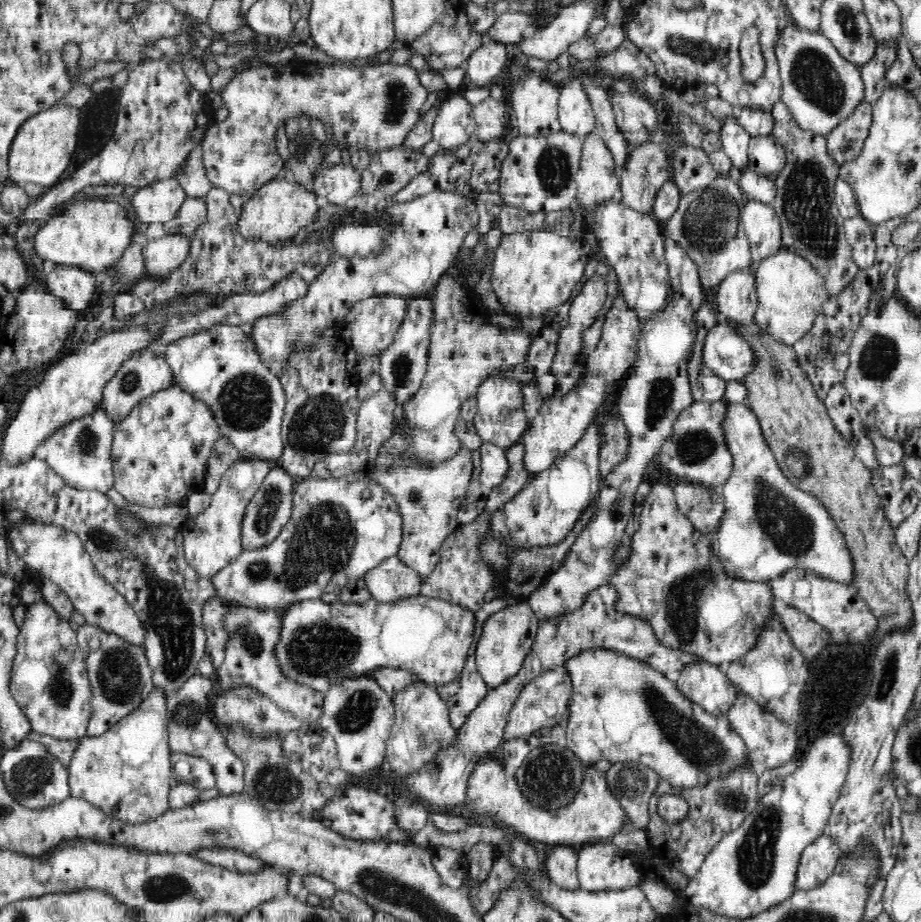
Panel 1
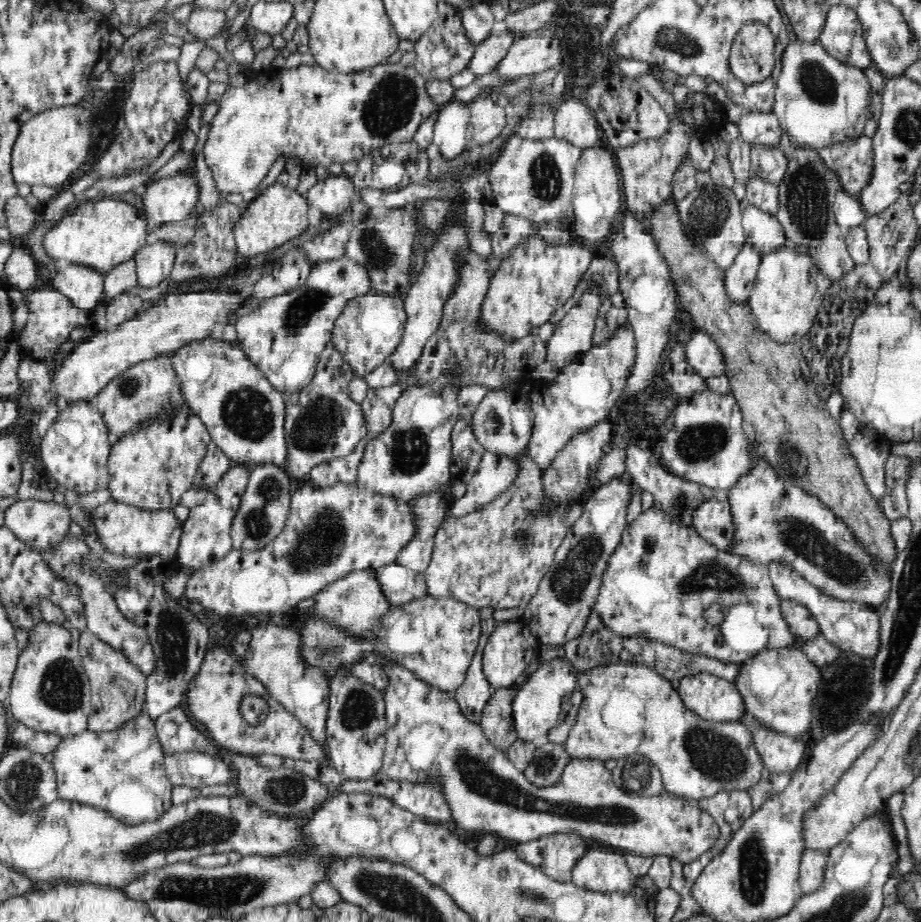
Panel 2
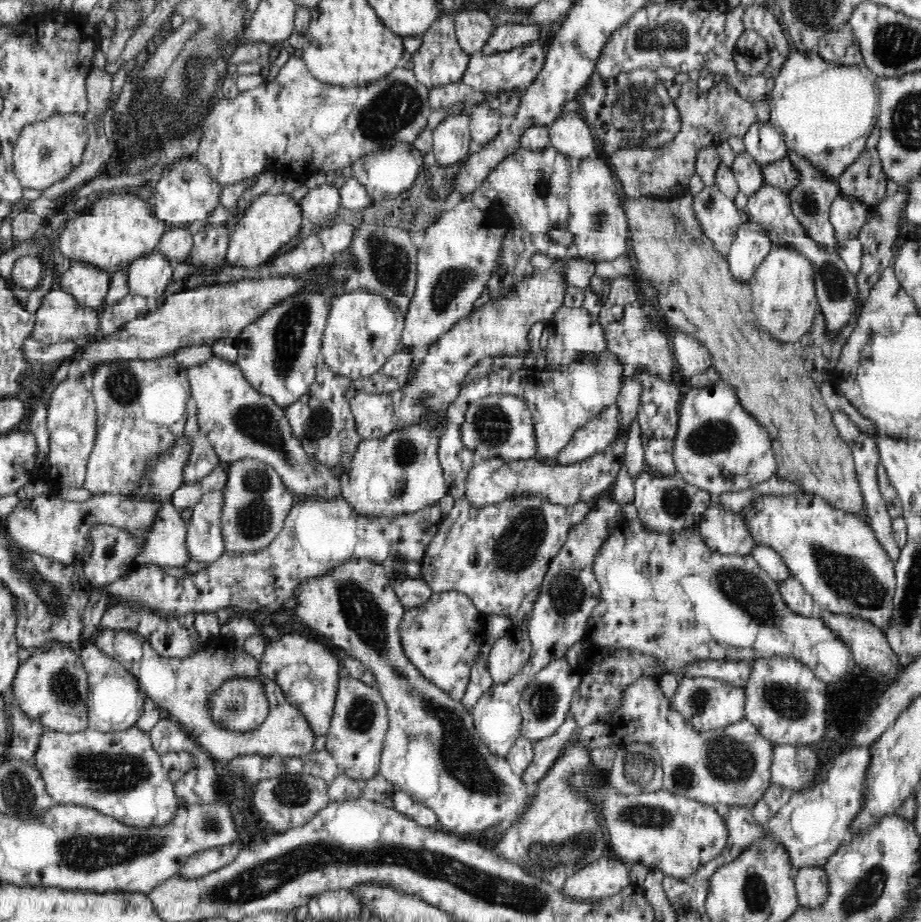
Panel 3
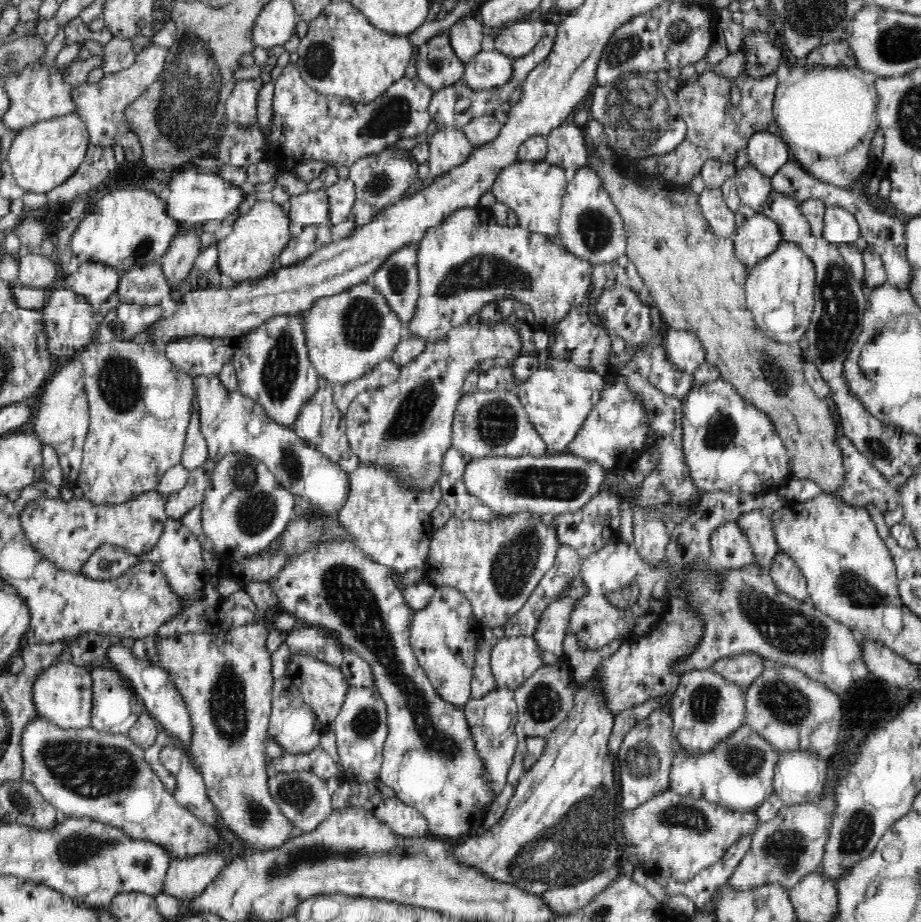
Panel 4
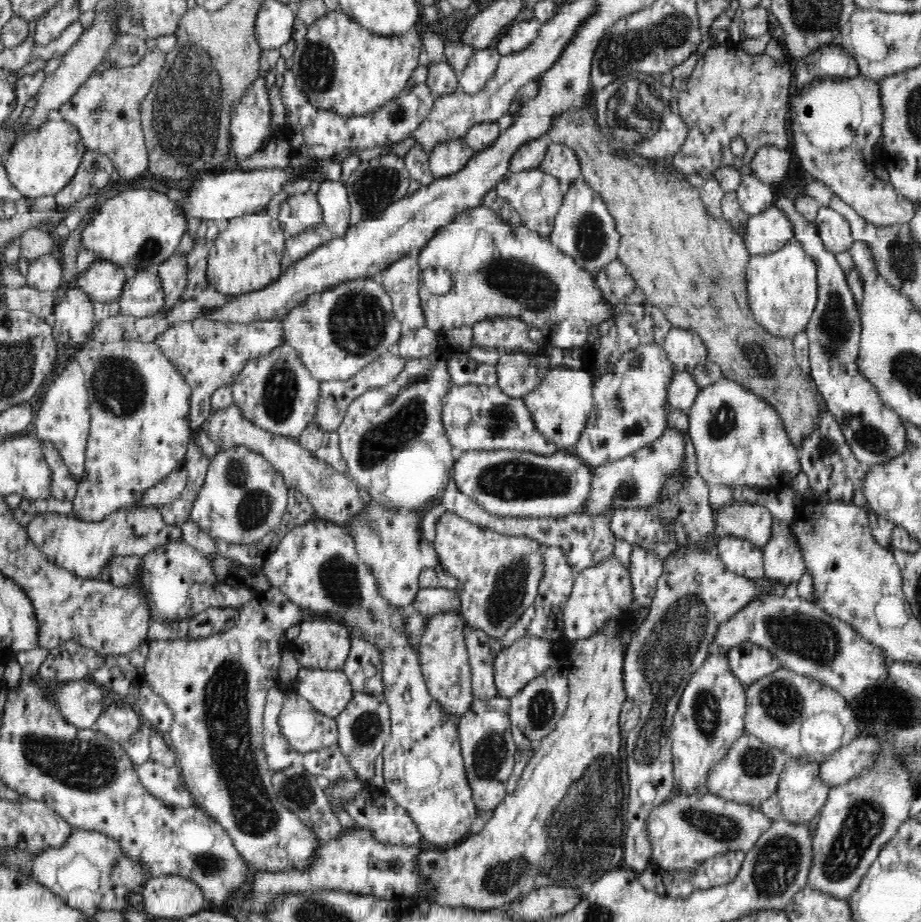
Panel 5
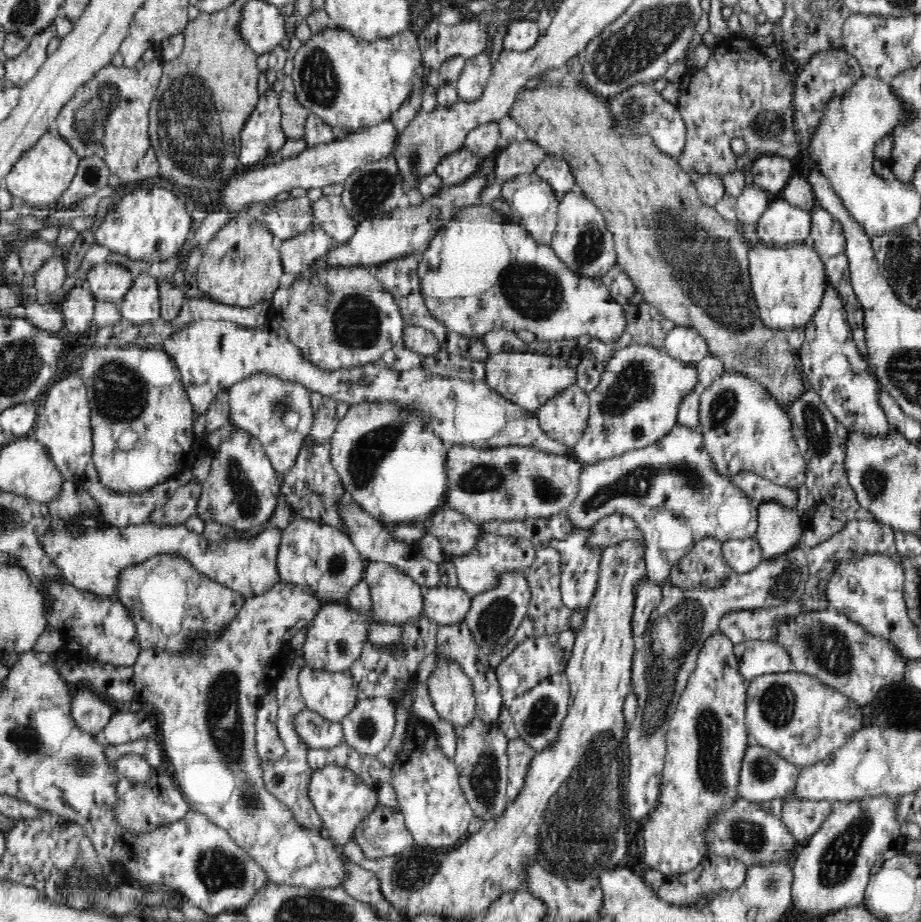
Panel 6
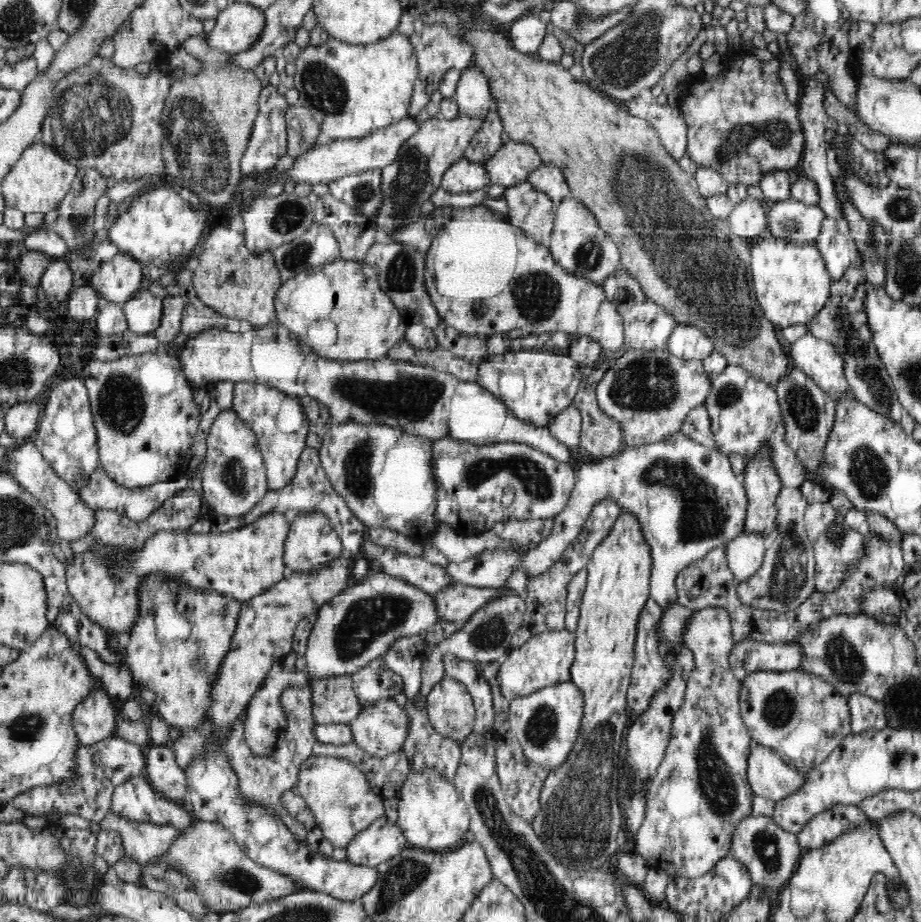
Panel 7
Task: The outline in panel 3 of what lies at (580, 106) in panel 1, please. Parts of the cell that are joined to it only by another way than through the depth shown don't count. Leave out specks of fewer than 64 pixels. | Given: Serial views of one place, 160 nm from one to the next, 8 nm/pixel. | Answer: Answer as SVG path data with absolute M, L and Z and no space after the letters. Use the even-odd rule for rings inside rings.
M564 111L549 125L550 144L574 161L573 168L582 159L596 156L592 133L580 111Z

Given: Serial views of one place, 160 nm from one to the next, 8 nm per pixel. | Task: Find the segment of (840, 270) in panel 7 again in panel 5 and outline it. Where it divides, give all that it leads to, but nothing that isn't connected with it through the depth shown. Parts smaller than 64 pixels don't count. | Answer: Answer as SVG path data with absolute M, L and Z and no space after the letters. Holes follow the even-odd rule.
M819 207L815 225L824 246L832 252L849 250L855 241L852 238L852 225L835 208Z

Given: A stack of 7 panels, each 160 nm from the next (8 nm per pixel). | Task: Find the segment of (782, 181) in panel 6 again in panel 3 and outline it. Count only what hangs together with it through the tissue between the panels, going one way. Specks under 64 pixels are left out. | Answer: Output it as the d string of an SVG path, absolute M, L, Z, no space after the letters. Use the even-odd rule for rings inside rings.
M767 120L754 122L744 134L744 146L759 165L787 157L788 147L783 134Z

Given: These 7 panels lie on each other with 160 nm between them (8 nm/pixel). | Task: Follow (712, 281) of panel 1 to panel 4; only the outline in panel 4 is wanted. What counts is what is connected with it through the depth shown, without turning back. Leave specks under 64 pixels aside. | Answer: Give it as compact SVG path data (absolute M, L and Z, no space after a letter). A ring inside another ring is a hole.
M705 187L698 197L698 207L714 236L733 238L740 216L727 206L719 188Z

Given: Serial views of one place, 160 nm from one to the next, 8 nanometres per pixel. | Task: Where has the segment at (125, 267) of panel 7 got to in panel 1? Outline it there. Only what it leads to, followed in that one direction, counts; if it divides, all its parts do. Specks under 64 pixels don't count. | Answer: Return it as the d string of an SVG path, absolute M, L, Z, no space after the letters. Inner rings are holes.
M58 265L46 276L46 290L62 299L66 308L82 312L90 304L98 281L95 274Z

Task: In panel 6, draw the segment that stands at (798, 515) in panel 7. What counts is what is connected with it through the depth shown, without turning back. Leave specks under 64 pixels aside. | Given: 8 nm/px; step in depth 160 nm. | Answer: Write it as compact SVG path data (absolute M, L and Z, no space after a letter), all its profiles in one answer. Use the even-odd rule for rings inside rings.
M800 544L796 546L796 550L778 560L762 560L750 572L731 572L713 587L680 587L678 583L672 583L670 576L664 579L661 586L662 600L658 608L653 610L648 630L641 643L637 644L632 659L631 690L636 695L637 711L624 743L629 754L625 804L630 818L634 818L636 822L642 824L647 820L660 800L669 724L690 676L696 671L700 652L719 630L719 619L730 612L768 610L796 602L804 592L804 583L808 576L805 560L804 545Z

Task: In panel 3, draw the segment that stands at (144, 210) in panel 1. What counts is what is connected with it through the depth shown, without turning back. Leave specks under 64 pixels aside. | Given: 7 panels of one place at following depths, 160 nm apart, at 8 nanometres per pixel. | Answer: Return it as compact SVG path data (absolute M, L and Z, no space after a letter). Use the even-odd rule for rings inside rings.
M182 161L170 170L162 174L162 177L154 189L152 189L150 204L152 205L152 213L161 222L164 222L164 230L178 227L179 225L189 225L195 220L206 219L212 210L220 204L221 188L209 177L206 168L197 161Z

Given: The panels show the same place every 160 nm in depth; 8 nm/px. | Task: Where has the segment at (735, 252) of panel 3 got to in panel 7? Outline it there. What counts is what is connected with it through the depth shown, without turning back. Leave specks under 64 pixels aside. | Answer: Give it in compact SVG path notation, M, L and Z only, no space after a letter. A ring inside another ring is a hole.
M792 198L767 204L767 227L774 238L794 243L812 243L821 229L822 219L826 217L818 205L804 205Z

